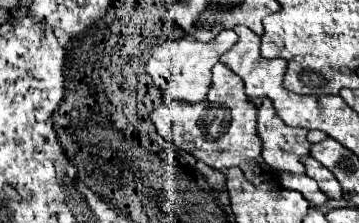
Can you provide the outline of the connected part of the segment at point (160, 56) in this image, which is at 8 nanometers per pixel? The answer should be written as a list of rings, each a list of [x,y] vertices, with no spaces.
[[[222,31],[216,39],[208,43],[200,43],[190,39],[190,35],[176,39],[176,41],[166,41],[162,47],[158,47],[148,65],[146,71],[154,79],[154,83],[162,89],[164,101],[186,101],[186,103],[200,103],[210,87],[210,71],[218,63],[220,55],[226,53],[234,43],[238,41],[234,31]]]

